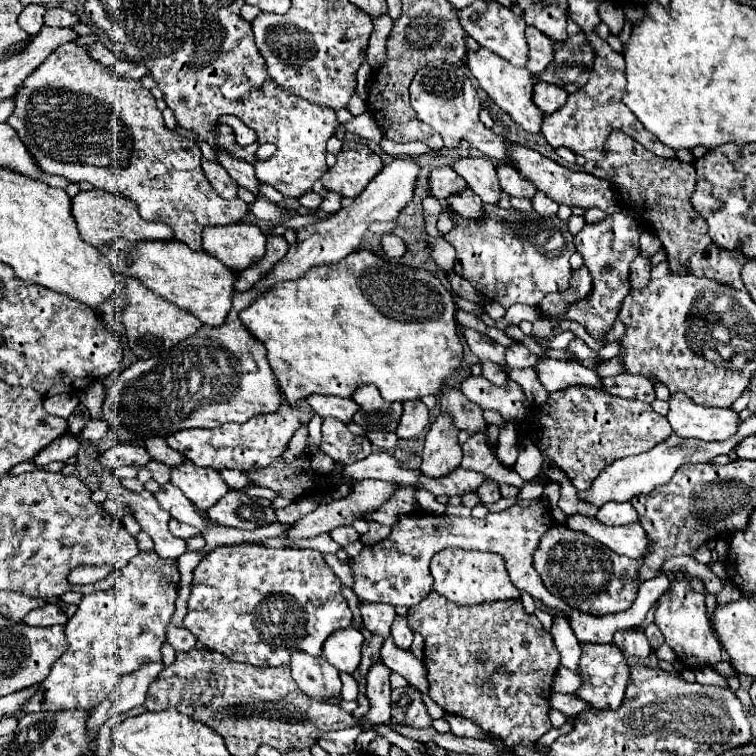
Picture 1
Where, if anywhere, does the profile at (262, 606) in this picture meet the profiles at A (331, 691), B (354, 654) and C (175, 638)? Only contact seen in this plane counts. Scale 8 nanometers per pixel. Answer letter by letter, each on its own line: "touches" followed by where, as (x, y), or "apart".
A: touches (304, 652)
B: touches (332, 634)
C: touches (191, 632)

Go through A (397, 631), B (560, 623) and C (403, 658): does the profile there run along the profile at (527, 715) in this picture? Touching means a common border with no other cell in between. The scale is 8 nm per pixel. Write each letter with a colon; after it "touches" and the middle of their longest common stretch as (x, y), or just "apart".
A: touches (408, 624)
B: touches (555, 646)
C: touches (426, 674)

